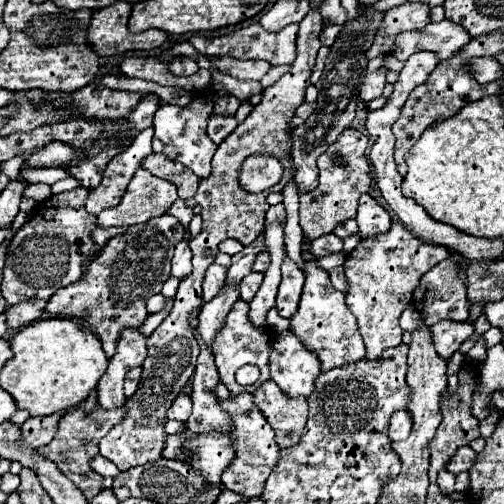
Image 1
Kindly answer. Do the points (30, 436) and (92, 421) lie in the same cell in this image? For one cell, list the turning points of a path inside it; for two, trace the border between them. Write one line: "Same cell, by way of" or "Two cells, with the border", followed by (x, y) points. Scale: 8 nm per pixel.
Two cells, with the border (35, 450), (40, 446), (49, 444), (54, 439), (55, 433), (58, 429), (60, 418), (62, 418), (63, 415), (66, 415), (67, 411)

